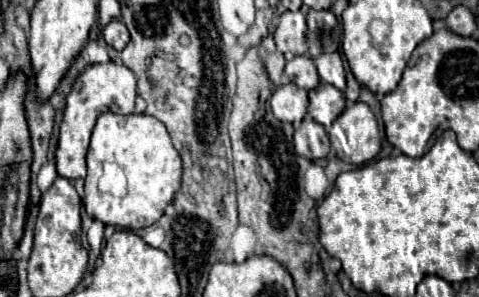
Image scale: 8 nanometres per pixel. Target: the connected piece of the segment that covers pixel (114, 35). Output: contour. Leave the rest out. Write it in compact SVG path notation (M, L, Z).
M115 19L107 27L103 27L101 35L103 35L105 43L111 45L113 49L117 49L117 51L121 51L129 43L129 31L127 31L125 23L119 21L119 19Z

